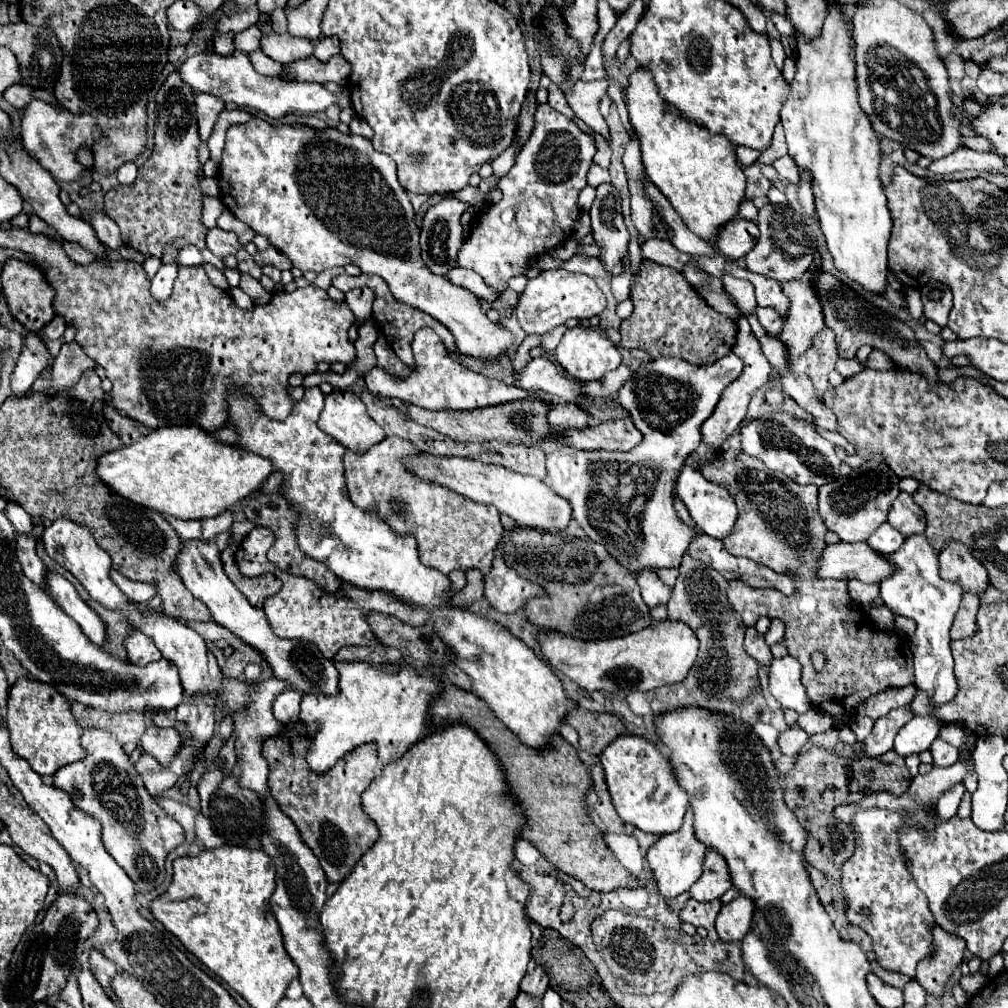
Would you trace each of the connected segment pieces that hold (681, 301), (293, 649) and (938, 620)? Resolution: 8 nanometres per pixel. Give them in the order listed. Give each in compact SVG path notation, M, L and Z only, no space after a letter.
M644 260L631 299L635 309L621 323L623 349L643 349L653 359L683 357L693 365L711 365L719 357L725 357L735 345L737 325L701 301L683 273L671 267Z
M183 541L183 549L177 557L177 571L183 577L187 589L209 607L211 619L221 627L229 629L243 643L253 647L269 663L273 677L287 683L287 689L273 701L275 719L279 719L281 723L289 723L289 719L297 717L299 701L303 699L303 695L325 695L325 697L339 695L339 673L333 661L323 657L323 653L319 653L319 649L315 649L315 645L311 645L309 641L299 641L299 639L285 641L275 637L275 633L271 633L271 627L267 625L263 609L255 609L225 575L221 563L221 551L215 543Z
M925 535L907 537L907 541L901 545L899 551L891 555L891 561L899 565L893 577L881 581L881 597L885 601L885 607L895 613L909 617L917 623L917 631L913 633L913 657L915 657L915 685L923 689L933 707L941 707L943 703L949 703L957 695L957 679L953 673L953 657L951 657L951 637L949 629L955 619L955 613L959 609L963 589L951 581L943 581L939 577L939 563L937 553L927 543Z

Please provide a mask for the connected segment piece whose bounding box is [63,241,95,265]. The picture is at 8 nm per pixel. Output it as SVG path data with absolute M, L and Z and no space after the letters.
M63 241L63 249L65 249L65 253L67 253L67 257L69 259L73 259L75 263L81 263L81 265L85 265L85 263L91 263L91 261L95 261L95 257L91 257L91 253L87 253L79 243L71 243L71 241Z

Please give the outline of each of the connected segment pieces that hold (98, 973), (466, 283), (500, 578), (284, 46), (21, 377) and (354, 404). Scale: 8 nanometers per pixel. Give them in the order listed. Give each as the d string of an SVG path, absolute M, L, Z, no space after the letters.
M93 949L91 955L89 955L89 967L91 967L95 979L103 985L105 993L117 1003L117 997L115 997L115 993L113 993L113 989L111 989L111 977L115 977L117 965L115 965L113 961L109 961L99 949Z
M455 267L455 269L451 269L451 271L447 273L447 277L449 277L451 283L469 289L473 295L477 295L479 299L487 299L489 303L493 303L493 301L499 297L499 295L495 293L495 289L489 287L489 285L487 285L475 271L471 271L471 269Z
M497 549L493 569L485 577L485 599L501 613L515 613L521 611L527 599L539 595L543 595L543 589L527 579L521 579L515 569L507 567L503 551Z
M269 33L261 39L261 49L279 63L293 63L313 53L313 41L291 33Z
M25 333L23 351L17 359L15 371L11 373L11 389L17 397L29 393L33 381L47 367L47 361L49 361L49 351L43 339L37 333Z
M333 391L329 395L325 395L325 407L323 413L319 417L319 429L323 429L325 433L329 433L331 437L335 437L343 447L347 447L349 451L363 455L367 453L367 449L379 441L385 439L385 431L367 415L363 401L355 401L355 393L353 391Z

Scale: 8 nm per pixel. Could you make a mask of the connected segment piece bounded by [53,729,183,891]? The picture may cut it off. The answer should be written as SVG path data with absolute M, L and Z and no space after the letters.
M85 729L81 747L85 749L85 759L59 769L59 773L53 775L53 785L71 797L75 809L101 823L103 847L127 871L135 889L153 891L165 879L165 859L169 851L183 843L183 829L177 821L161 813L127 753L107 731Z

